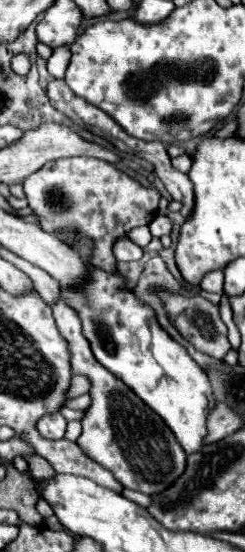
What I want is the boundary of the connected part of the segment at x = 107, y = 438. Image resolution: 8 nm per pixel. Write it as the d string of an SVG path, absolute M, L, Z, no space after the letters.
M63 298L53 306L53 316L57 322L57 328L61 336L67 340L69 352L71 352L71 370L73 376L85 376L91 382L89 396L91 406L83 414L83 432L77 438L79 448L97 464L107 468L123 488L133 488L143 494L161 492L181 472L185 470L185 450L175 440L173 432L161 416L157 416L141 398L125 386L123 380L113 376L107 368L101 368L97 360L93 360L93 352L89 348L89 342L85 340L81 332L81 322L77 312L73 312Z

